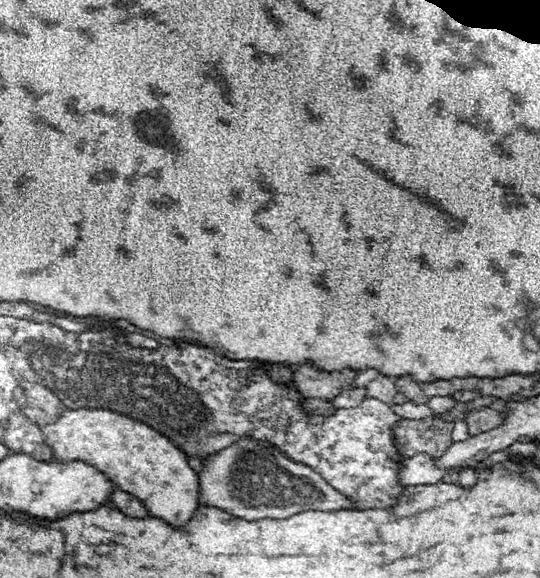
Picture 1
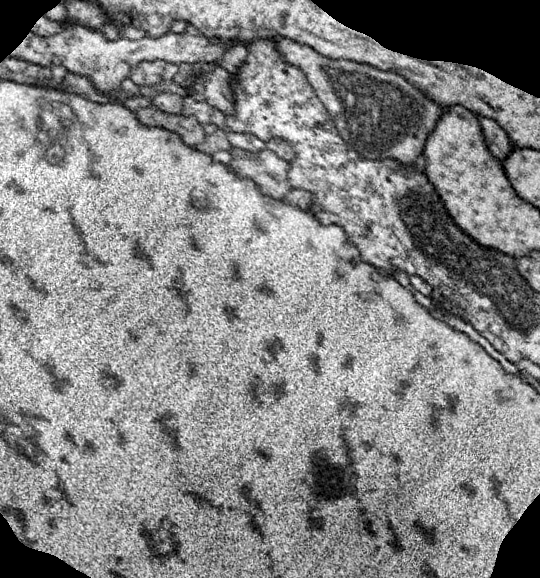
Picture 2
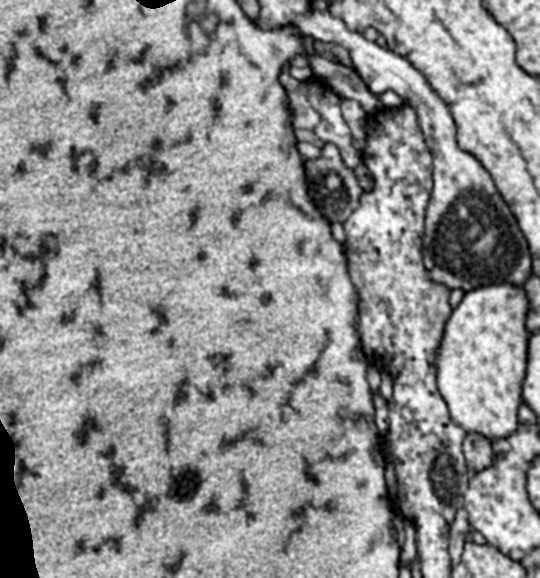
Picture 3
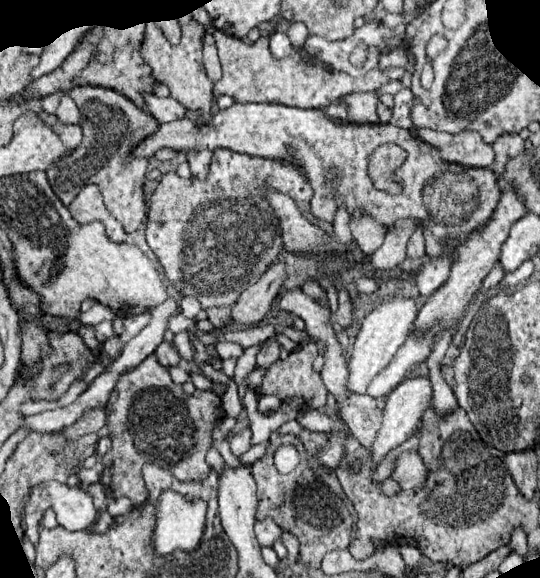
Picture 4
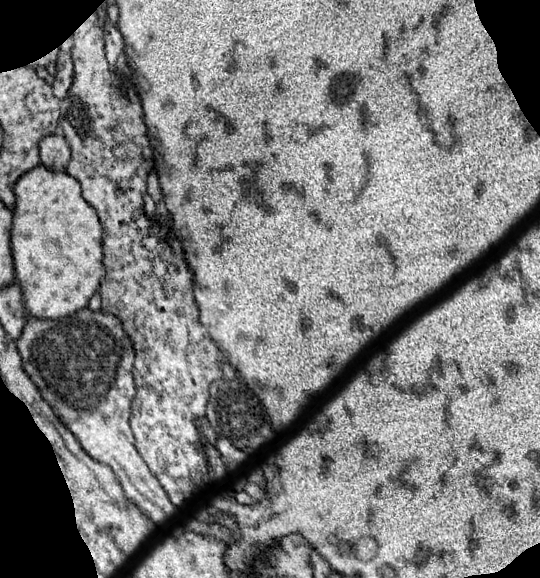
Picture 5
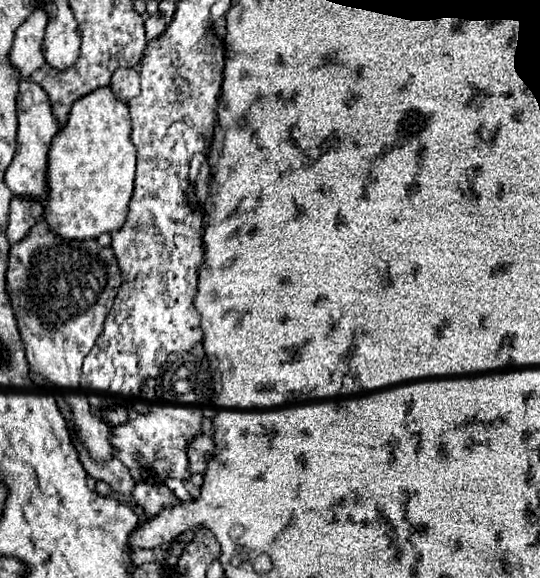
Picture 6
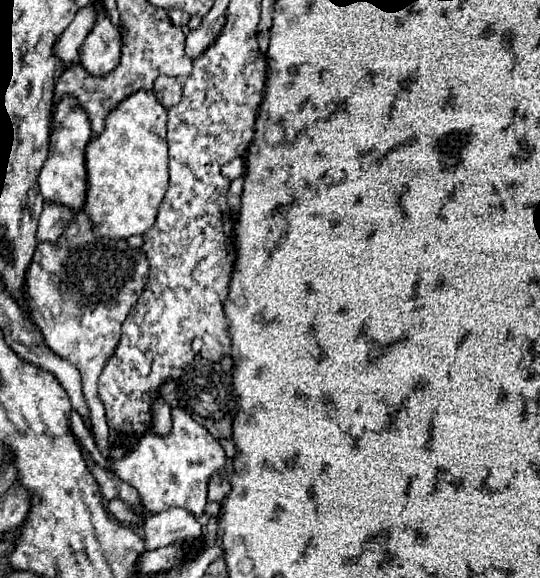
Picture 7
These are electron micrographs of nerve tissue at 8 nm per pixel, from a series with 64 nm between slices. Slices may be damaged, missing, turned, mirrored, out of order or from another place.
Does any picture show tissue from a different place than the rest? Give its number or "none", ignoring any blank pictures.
4

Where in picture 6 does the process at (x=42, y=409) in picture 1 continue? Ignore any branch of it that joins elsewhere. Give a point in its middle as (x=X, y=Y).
(x=125, y=83)

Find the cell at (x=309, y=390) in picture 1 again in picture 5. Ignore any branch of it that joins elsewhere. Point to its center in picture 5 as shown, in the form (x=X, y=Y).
(x=237, y=414)

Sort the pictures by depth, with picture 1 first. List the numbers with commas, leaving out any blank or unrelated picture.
1, 2, 3, 5, 6, 7

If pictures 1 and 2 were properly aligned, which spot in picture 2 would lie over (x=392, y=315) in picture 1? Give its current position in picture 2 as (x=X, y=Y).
(x=182, y=204)

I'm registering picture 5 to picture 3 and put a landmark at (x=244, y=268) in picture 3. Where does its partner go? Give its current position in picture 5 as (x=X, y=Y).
(x=315, y=324)

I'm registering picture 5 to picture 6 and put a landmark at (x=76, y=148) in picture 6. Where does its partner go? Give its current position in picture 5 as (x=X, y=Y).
(x=35, y=228)

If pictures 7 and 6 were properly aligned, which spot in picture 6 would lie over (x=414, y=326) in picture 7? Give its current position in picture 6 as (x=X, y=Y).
(x=390, y=307)

